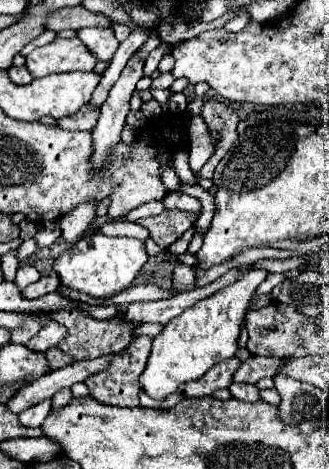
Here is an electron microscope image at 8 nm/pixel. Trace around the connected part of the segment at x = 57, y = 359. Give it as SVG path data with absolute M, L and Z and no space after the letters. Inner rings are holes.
M58 346L50 348L50 352L46 352L46 358L48 358L50 370L58 370L58 368L64 368L66 364L74 362L74 358L72 356L66 356L66 352L62 352Z

